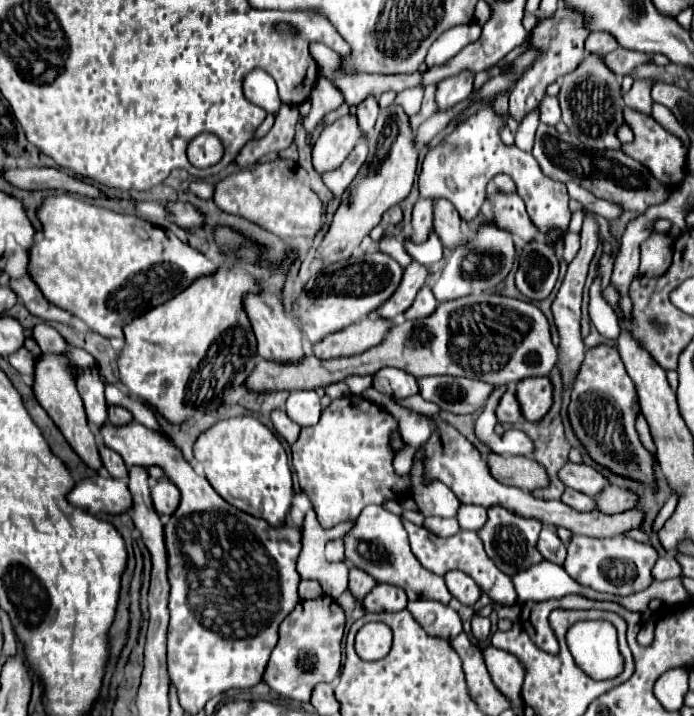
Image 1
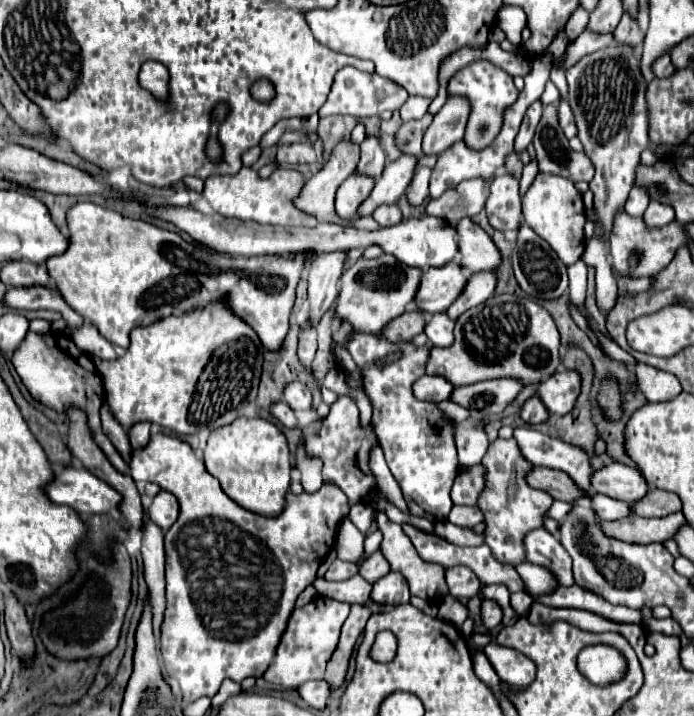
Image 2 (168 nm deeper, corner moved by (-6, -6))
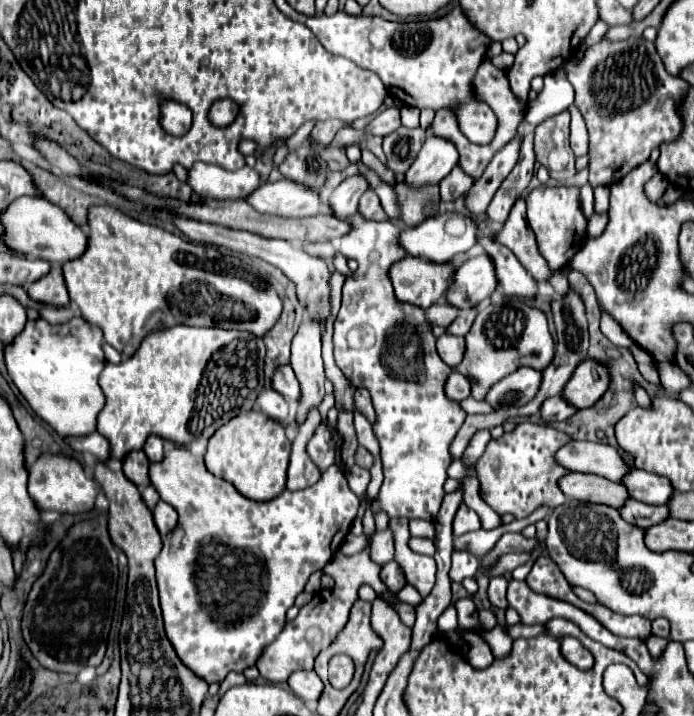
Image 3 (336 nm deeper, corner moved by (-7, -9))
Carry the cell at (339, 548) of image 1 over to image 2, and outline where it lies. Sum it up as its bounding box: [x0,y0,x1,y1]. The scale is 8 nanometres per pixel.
[334,517,364,561]

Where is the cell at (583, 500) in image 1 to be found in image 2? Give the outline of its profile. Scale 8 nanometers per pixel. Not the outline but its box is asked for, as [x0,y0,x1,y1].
[590,493,632,521]

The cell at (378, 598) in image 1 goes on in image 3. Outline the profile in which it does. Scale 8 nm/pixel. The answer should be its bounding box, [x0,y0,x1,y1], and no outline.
[381,562,405,592]

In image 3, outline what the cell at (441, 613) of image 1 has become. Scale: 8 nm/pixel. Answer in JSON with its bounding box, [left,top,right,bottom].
[395,584,423,606]

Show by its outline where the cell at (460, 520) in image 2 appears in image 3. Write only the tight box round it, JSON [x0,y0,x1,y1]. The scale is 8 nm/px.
[453,504,481,536]

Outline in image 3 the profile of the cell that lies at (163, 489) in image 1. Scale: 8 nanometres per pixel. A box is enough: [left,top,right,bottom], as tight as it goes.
[153,500,177,536]

